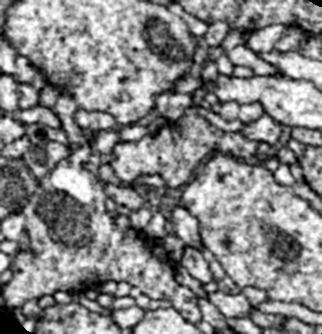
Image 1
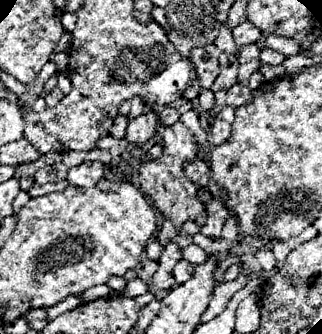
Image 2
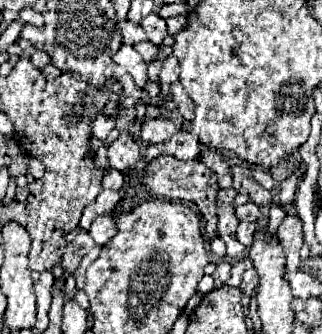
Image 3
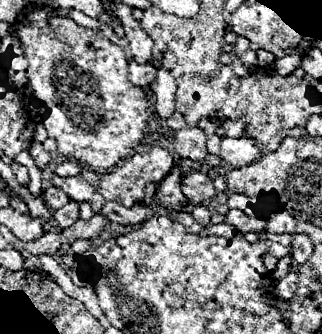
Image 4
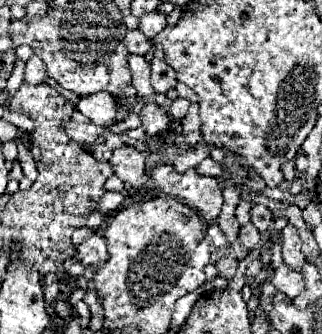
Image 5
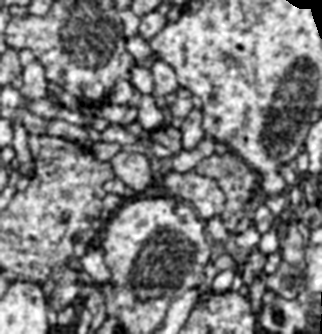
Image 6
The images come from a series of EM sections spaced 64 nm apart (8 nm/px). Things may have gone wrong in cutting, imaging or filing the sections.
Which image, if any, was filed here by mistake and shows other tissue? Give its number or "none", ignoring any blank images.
none

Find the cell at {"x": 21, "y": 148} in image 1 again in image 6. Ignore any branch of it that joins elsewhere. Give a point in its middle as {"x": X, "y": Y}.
{"x": 139, "y": 47}

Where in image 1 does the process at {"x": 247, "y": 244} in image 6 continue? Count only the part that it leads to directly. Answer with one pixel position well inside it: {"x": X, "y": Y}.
{"x": 250, "y": 113}

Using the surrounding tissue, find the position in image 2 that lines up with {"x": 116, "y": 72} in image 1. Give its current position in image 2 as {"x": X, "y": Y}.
{"x": 265, "y": 154}

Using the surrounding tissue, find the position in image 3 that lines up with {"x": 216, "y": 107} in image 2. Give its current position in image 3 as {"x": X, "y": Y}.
{"x": 163, "y": 86}

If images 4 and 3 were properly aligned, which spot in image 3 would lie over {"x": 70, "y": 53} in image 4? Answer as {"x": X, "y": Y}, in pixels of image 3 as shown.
{"x": 123, "y": 308}

